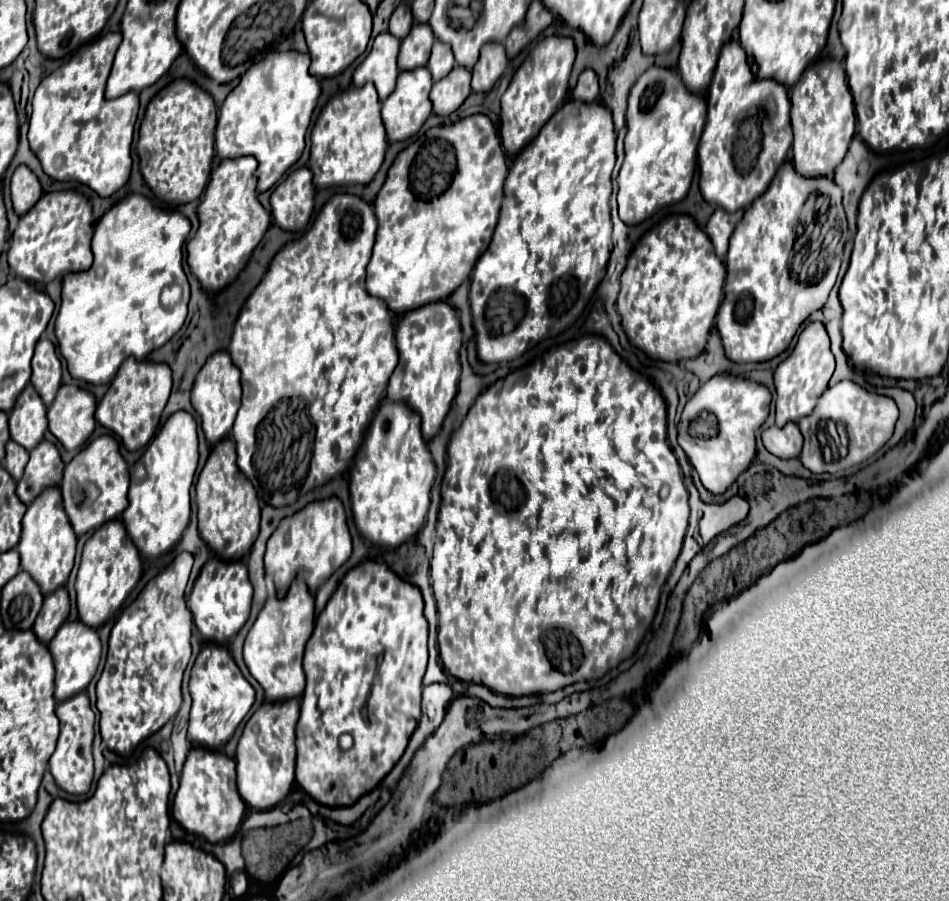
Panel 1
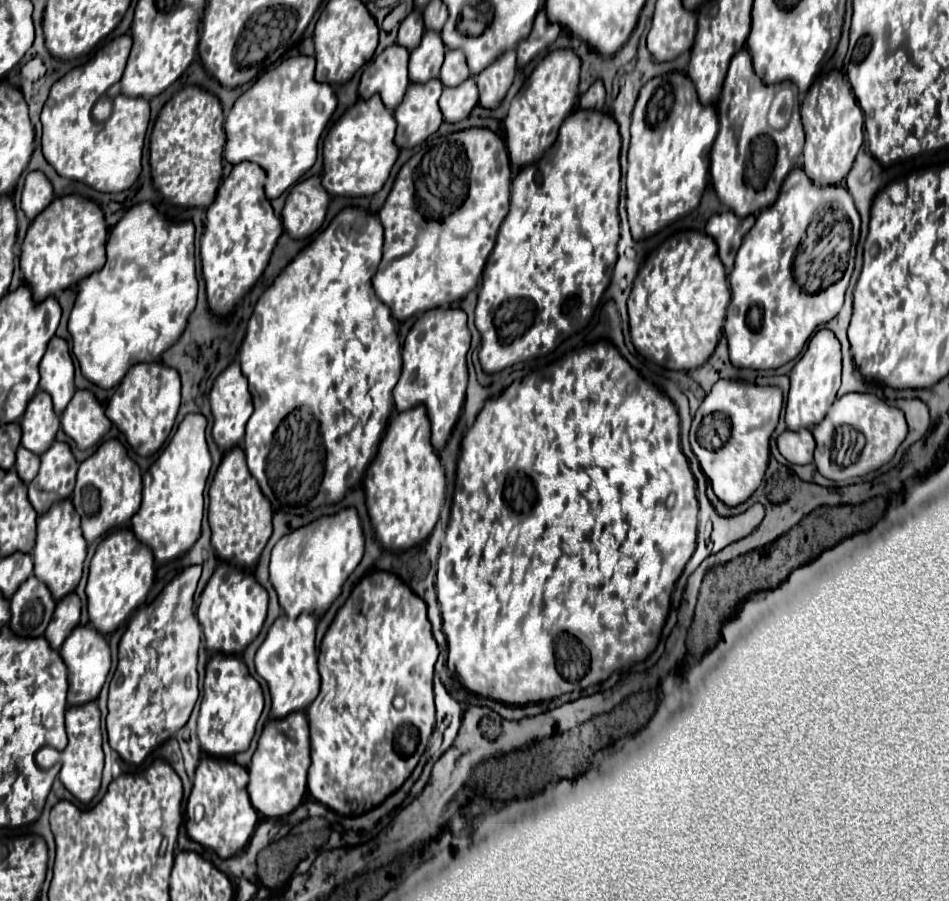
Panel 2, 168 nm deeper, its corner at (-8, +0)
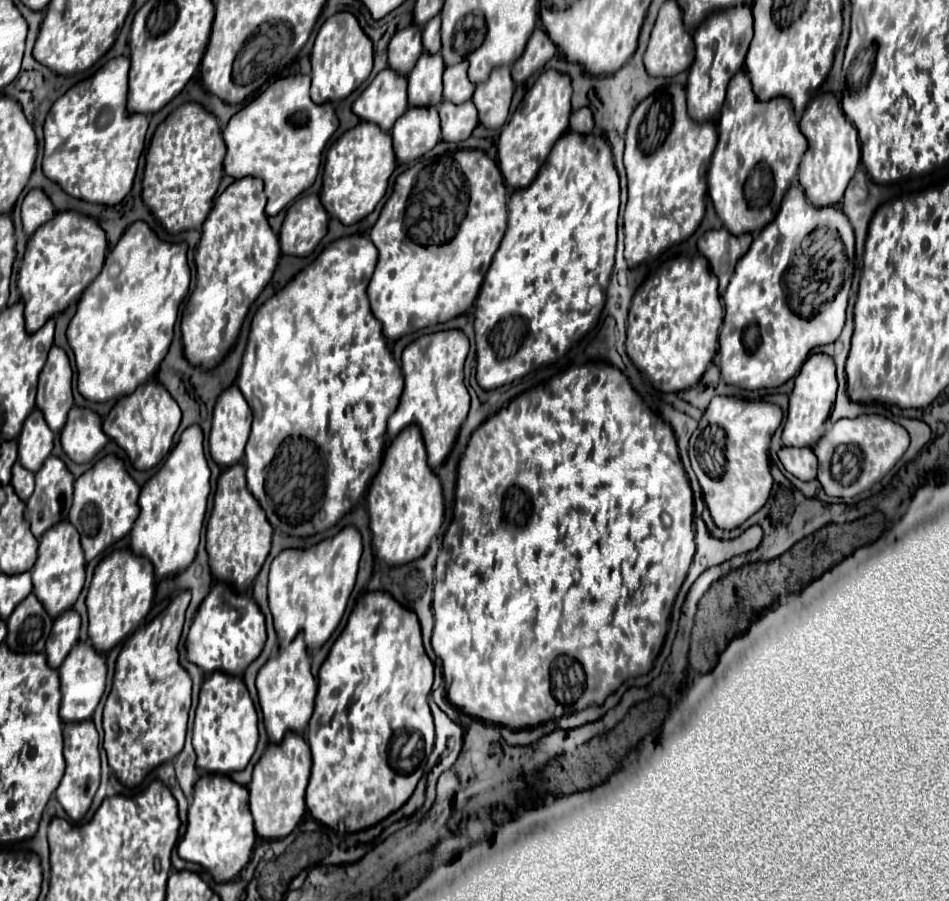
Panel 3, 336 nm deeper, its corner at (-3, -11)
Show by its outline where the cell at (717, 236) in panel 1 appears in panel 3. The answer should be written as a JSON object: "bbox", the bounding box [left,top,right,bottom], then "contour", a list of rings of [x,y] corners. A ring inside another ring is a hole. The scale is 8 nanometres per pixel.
{"bbox":[698,227,752,295],"contour":[[[724,227],[718,231],[716,229],[706,231],[698,239],[698,253],[708,259],[712,273],[718,277],[720,295],[726,291],[726,287],[730,283],[734,265],[750,249],[752,241],[752,234],[734,236],[732,233],[728,233],[728,229],[724,229]]]}

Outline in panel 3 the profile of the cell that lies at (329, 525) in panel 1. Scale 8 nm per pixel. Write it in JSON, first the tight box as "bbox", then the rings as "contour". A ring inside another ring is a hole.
{"bbox":[268,527,362,649],"contour":[[[344,527],[336,537],[310,549],[286,549],[270,565],[268,603],[274,617],[278,645],[284,649],[302,631],[306,647],[320,649],[342,621],[348,597],[356,583],[362,541],[356,527]]]}

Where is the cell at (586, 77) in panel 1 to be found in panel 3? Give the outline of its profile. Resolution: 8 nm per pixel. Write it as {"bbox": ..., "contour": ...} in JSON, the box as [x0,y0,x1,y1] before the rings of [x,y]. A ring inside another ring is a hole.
{"bbox":[570,107,594,135],"contour":[[[588,107],[572,113],[572,117],[570,117],[570,131],[572,133],[588,135],[588,133],[592,133],[592,129],[594,129],[594,121],[592,121],[592,113]]]}

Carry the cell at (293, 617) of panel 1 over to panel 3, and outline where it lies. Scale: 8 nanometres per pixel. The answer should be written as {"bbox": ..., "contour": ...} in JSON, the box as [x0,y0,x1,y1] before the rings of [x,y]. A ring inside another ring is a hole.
{"bbox":[256,637,316,743],"contour":[[[296,637],[292,645],[282,649],[278,657],[272,657],[256,677],[258,701],[264,715],[264,727],[268,731],[270,743],[280,743],[288,731],[302,735],[314,711],[316,679],[310,673],[310,655],[302,637]]]}

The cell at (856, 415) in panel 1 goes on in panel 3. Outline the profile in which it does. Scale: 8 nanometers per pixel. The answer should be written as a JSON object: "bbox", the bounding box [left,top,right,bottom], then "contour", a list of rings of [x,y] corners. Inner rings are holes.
{"bbox":[812,415,910,497],"contour":[[[862,415],[862,417],[856,417],[856,419],[840,419],[832,425],[832,429],[826,431],[826,435],[816,443],[816,447],[812,447],[812,451],[816,453],[818,457],[818,481],[822,483],[826,495],[830,497],[844,497],[848,493],[848,497],[854,497],[866,489],[870,489],[876,481],[880,481],[894,465],[896,461],[906,453],[910,445],[910,437],[908,437],[908,431],[886,419],[886,417],[880,417],[880,415]],[[842,443],[852,443],[852,445],[858,445],[862,451],[864,451],[864,469],[860,473],[860,477],[850,485],[850,487],[844,487],[842,483],[834,481],[831,474],[831,459],[834,449]]]}

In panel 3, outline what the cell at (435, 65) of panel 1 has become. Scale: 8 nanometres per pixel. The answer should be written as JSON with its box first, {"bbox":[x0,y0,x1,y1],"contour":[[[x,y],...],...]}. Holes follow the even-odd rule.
{"bbox":[444,63,474,103],"contour":[[[464,63],[446,67],[446,71],[444,71],[444,99],[446,101],[464,103],[464,101],[472,99],[474,83],[470,83],[466,69],[468,69],[468,65],[464,65]]]}

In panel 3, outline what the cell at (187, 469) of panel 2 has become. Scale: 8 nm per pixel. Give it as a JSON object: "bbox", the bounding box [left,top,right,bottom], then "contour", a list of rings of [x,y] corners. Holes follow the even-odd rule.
{"bbox":[130,425,210,577],"contour":[[[190,425],[160,471],[142,487],[138,499],[140,515],[130,531],[130,547],[134,555],[152,561],[158,577],[182,573],[196,557],[210,495],[210,467],[202,443],[204,435],[200,425]]]}

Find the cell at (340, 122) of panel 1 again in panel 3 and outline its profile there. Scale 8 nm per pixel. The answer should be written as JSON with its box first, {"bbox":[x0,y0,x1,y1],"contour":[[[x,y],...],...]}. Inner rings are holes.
{"bbox":[322,123,396,225],"contour":[[[358,123],[354,129],[346,131],[326,153],[322,193],[324,209],[328,215],[340,219],[344,225],[354,225],[374,211],[378,201],[386,195],[388,179],[396,169],[396,155],[392,149],[392,137],[382,133],[378,125]]]}

